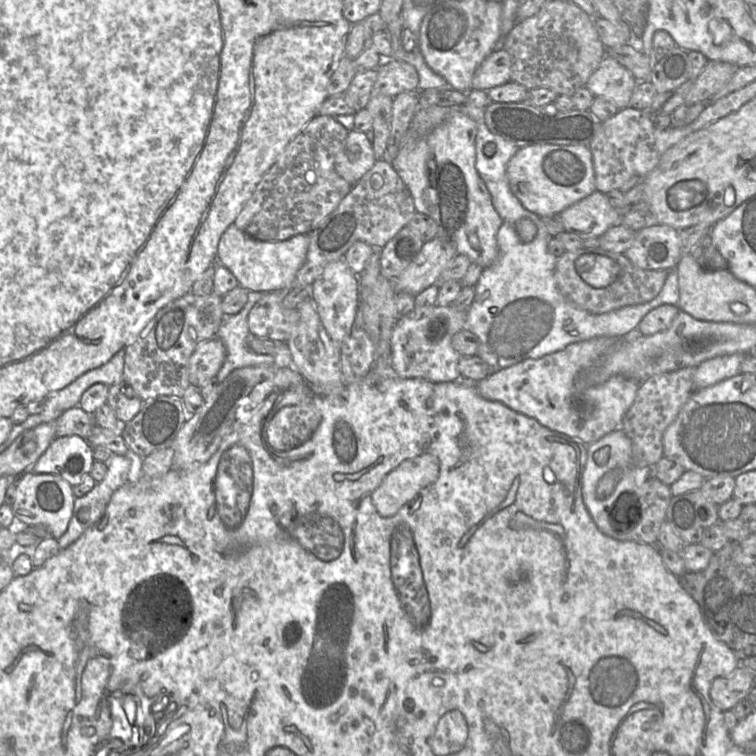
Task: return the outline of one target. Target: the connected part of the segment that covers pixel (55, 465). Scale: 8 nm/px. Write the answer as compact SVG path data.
M65 435L56 437L38 460L24 472L57 474L73 486L80 482L84 474L91 471L93 461L90 444L86 439L78 435Z

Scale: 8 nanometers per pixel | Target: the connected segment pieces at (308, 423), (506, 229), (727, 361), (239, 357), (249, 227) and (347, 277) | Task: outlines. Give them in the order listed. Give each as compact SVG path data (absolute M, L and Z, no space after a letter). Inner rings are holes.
M306 386L306 396L301 401L301 403L297 403L297 405L287 406L281 409L280 411L274 413L267 421L262 424L262 434L265 440L267 447L271 451L278 451L279 453L286 453L300 444L307 441L317 430L321 421L321 413L319 411L318 406L314 401L314 397L312 397L307 390Z
M470 90L467 95L467 102L464 105L450 106L451 111L459 111L476 123L475 168L502 220L496 235L498 257L492 265L483 269L474 286L474 299L467 310L465 329L474 333L479 341L476 356L485 361L492 372L497 372L526 359L538 359L560 351L569 344L595 337L622 339L630 332L635 332L636 337L642 336L637 331L637 326L648 312L663 304L677 306L679 288L676 270L668 270L659 294L643 304L626 306L603 314L591 314L567 301L556 284L555 266L558 258L547 248L552 237L541 218L524 208L509 187L507 165L519 147L488 129L484 120L484 109L492 101L487 92ZM521 218L528 218L536 226L536 234L529 243L523 243L515 230L515 223Z
M729 354L717 356L695 367L693 375L694 389L699 390L731 378L740 372L740 365L747 354Z
M249 291L248 300L240 312L232 315L224 314L216 337L225 346L226 358L214 380L211 381L215 382L215 385L223 381L234 369L246 366L271 366L278 363L273 356L252 352L246 345L247 337L251 334L248 314L265 293L267 292Z
M314 116L264 174L234 225L248 236L261 241L286 240L299 234L309 234L317 228L353 188L353 185L339 176L335 170L336 156L343 149L348 132L332 116Z
M344 259L329 263L313 282L313 301L330 338L341 345L350 335L359 306L359 280Z

